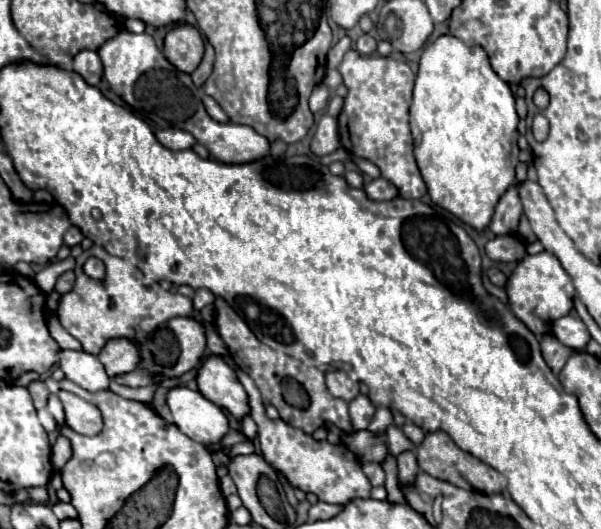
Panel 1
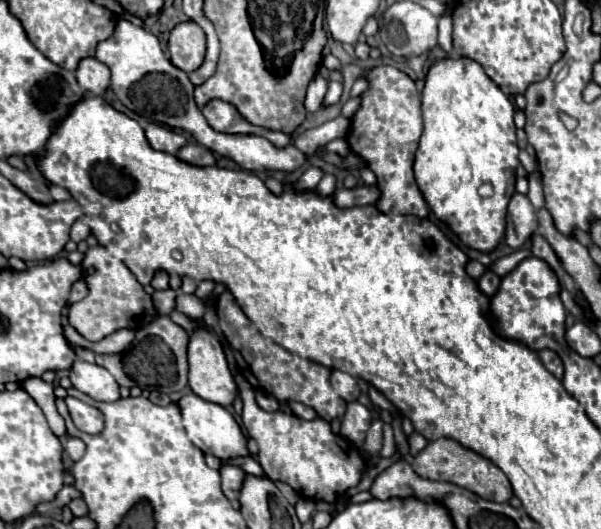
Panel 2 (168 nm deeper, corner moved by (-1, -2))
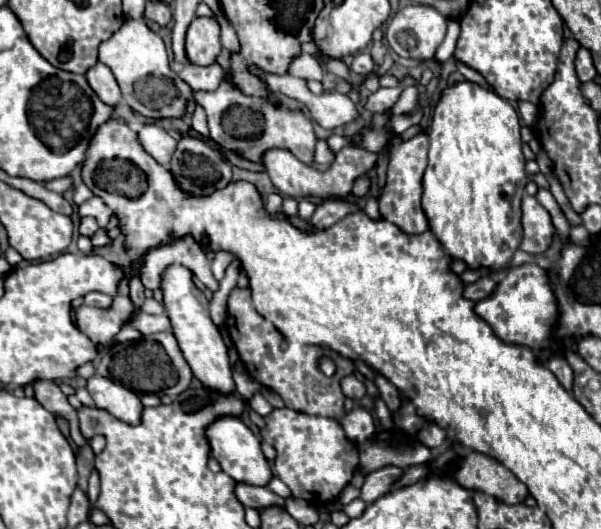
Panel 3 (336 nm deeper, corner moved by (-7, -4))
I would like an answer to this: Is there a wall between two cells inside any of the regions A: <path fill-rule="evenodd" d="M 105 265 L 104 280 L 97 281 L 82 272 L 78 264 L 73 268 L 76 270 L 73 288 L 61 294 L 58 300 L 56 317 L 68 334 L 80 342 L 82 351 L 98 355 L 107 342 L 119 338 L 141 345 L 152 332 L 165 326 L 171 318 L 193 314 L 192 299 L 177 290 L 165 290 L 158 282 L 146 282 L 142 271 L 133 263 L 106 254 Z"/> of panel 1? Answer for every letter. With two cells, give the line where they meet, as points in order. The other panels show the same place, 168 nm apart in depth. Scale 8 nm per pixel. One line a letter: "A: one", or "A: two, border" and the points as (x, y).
A: one

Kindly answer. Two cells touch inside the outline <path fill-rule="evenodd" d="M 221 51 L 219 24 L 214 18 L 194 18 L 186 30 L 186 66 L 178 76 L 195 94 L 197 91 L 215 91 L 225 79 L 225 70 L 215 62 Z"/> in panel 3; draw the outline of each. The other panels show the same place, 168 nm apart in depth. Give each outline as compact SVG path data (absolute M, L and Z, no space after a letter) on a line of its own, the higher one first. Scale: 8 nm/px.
M194 18L186 30L187 62L196 66L210 66L221 51L219 24L214 18Z
M186 62L186 66L178 72L178 76L191 86L195 94L197 91L217 90L221 81L225 79L225 75L225 70L217 62L210 66L196 66Z

